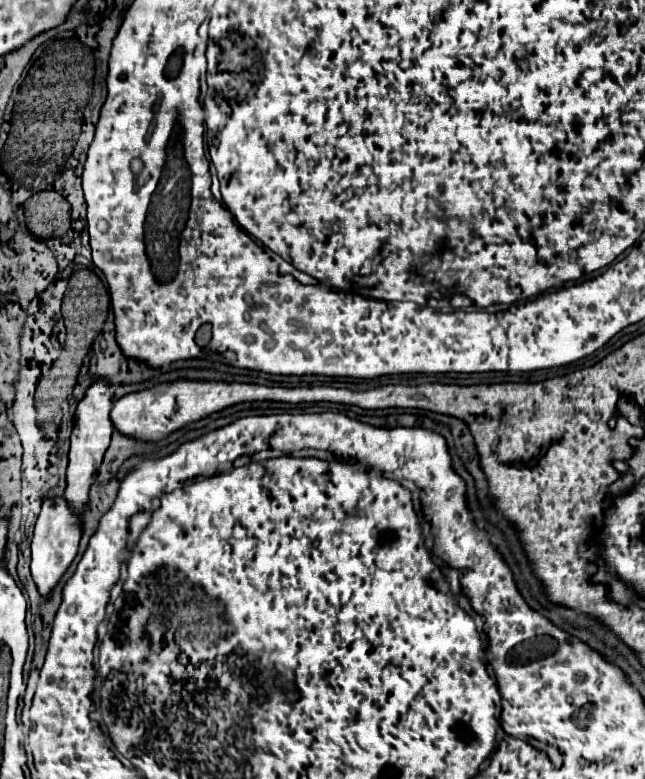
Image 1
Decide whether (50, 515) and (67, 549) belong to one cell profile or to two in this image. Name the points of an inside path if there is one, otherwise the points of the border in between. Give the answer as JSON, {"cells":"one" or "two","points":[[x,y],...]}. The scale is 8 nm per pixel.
{"cells":"one","points":[[63,529]]}

